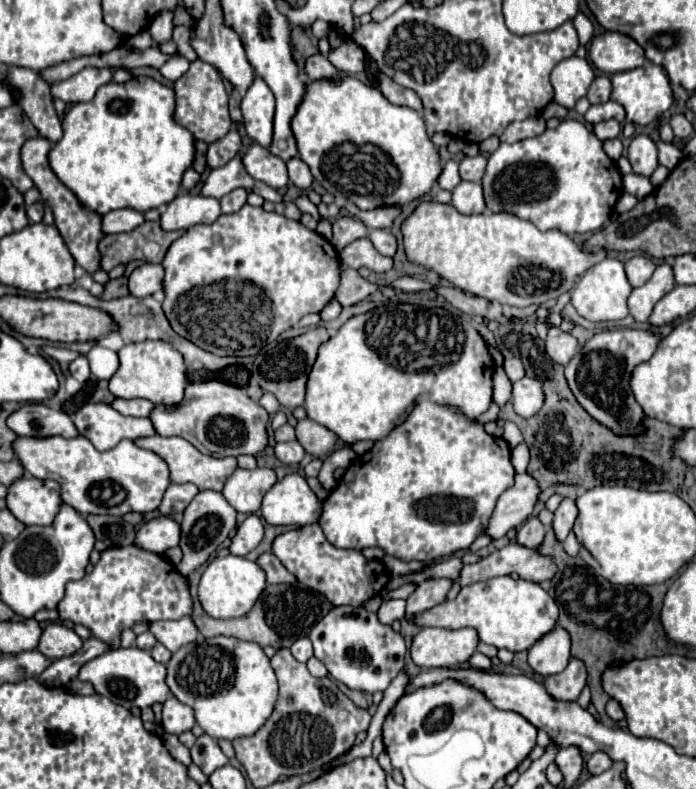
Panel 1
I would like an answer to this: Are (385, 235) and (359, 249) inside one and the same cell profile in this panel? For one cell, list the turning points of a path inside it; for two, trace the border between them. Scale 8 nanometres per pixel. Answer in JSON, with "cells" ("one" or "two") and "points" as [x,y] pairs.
{"cells":"two","points":[[368,237],[374,248],[382,256],[392,257]]}

